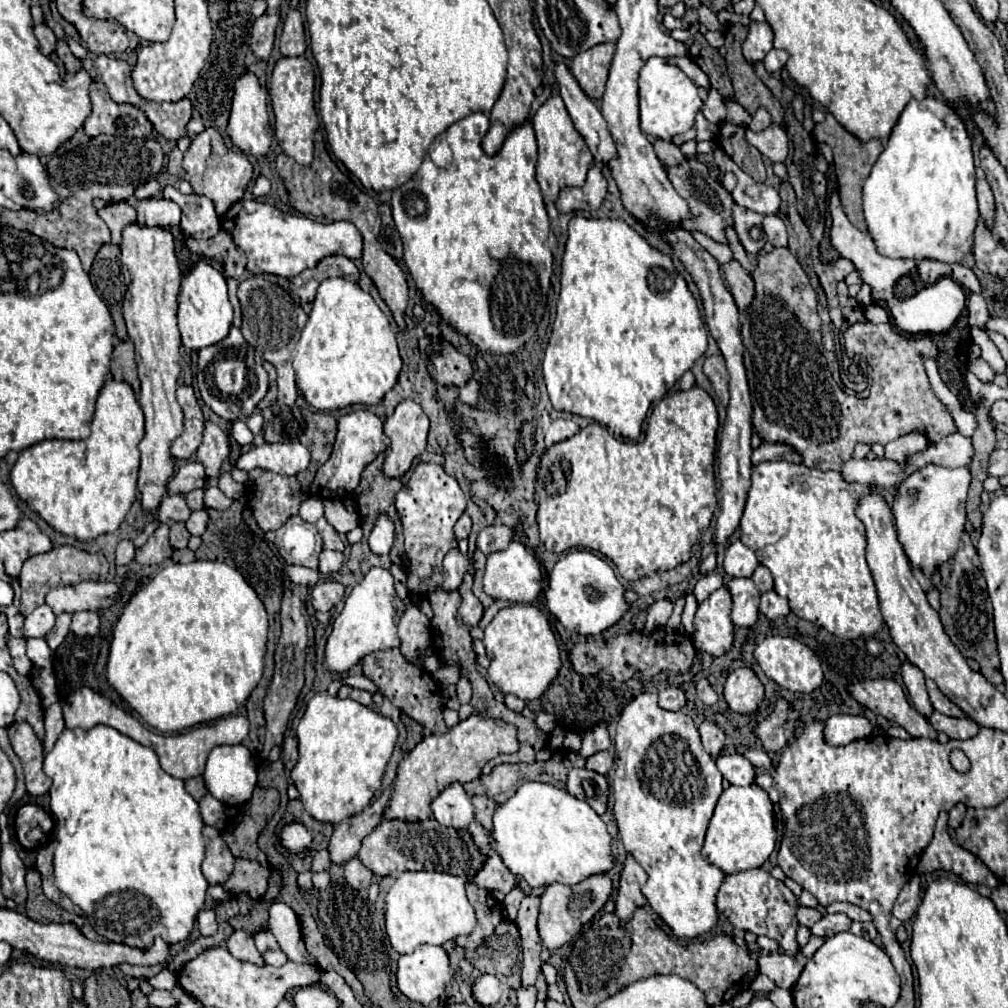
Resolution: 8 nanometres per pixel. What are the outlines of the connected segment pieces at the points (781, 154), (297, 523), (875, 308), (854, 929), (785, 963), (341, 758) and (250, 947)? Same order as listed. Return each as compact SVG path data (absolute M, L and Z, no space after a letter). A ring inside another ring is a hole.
M771 123L767 129L763 129L759 133L749 131L749 139L747 141L751 145L755 145L773 163L783 163L787 159L789 143L787 143L787 133L785 133L785 129L781 125Z
M295 515L289 517L279 531L269 531L265 533L265 537L275 543L287 563L317 569L323 541L313 523L307 523L299 515Z
M869 305L869 307L865 309L865 317L867 317L867 321L871 321L871 323L889 323L887 311L885 311L883 307L879 307L879 305Z
M853 923L851 929L849 929L853 935L859 935L859 937L865 937L869 941L875 941L877 937L877 929L873 923Z
M783 951L761 955L759 957L759 971L765 973L771 981L775 981L777 987L787 987L791 989L795 981L799 979L801 969L805 967L807 959L803 953L799 953L795 959L785 955Z
M327 691L315 693L305 715L297 725L299 761L291 771L291 779L299 791L299 799L309 815L317 821L341 823L361 813L381 779L397 741L397 727L391 719L371 711L359 701L347 697L331 697Z
M237 929L231 933L231 937L227 939L227 949L233 957L241 959L241 961L249 961L255 965L263 965L263 957L257 951L253 937L249 933L245 933L243 929Z

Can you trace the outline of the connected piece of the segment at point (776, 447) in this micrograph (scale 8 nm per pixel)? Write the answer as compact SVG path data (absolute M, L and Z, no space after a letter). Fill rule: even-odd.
M761 443L761 445L753 451L751 463L753 463L753 467L755 467L755 465L759 465L759 463L763 463L763 461L777 461L777 459L791 461L791 463L801 463L801 455L795 453L791 447L781 445L781 443Z

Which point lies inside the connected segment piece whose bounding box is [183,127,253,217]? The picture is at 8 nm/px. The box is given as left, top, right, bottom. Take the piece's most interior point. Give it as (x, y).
(213, 170)

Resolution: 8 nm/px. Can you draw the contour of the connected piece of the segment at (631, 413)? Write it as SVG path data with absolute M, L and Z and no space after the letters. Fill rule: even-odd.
M573 215L571 223L569 223L569 239L567 239L561 269L563 269L563 273L561 273L561 293L559 293L556 317L545 351L545 359L543 359L543 377L545 377L545 383L547 383L549 399L551 399L555 409L595 419L595 421L607 425L607 429L611 433L625 437L625 439L631 439L631 441L637 441L639 435L641 435L641 427L643 427L641 423L645 421L651 403L655 399L661 399L679 381L679 377L685 371L689 371L693 367L693 363L707 351L707 329L705 329L705 323L701 319L697 301L695 301L693 293L689 291L683 275L677 273L671 257L661 253L659 249L651 247L623 219L587 219L587 217L581 217L581 215Z

